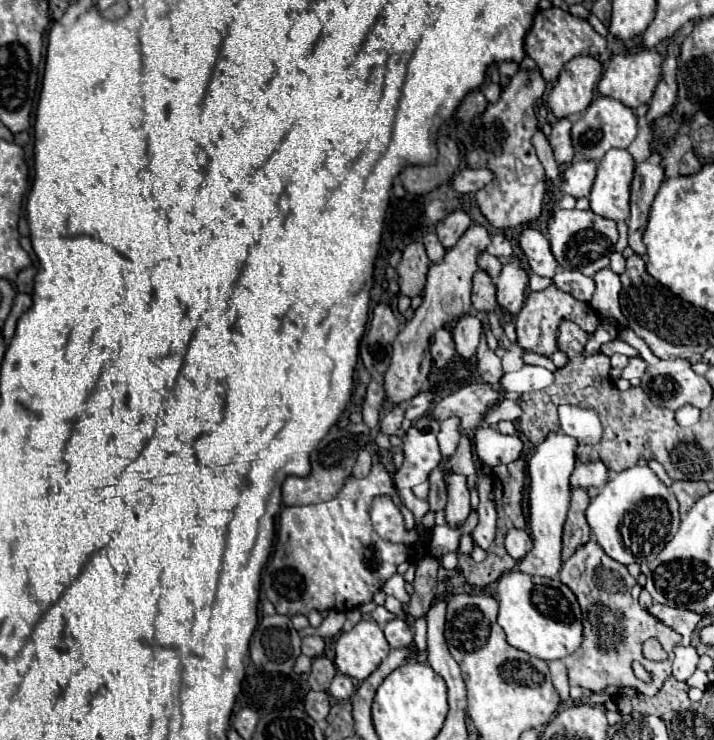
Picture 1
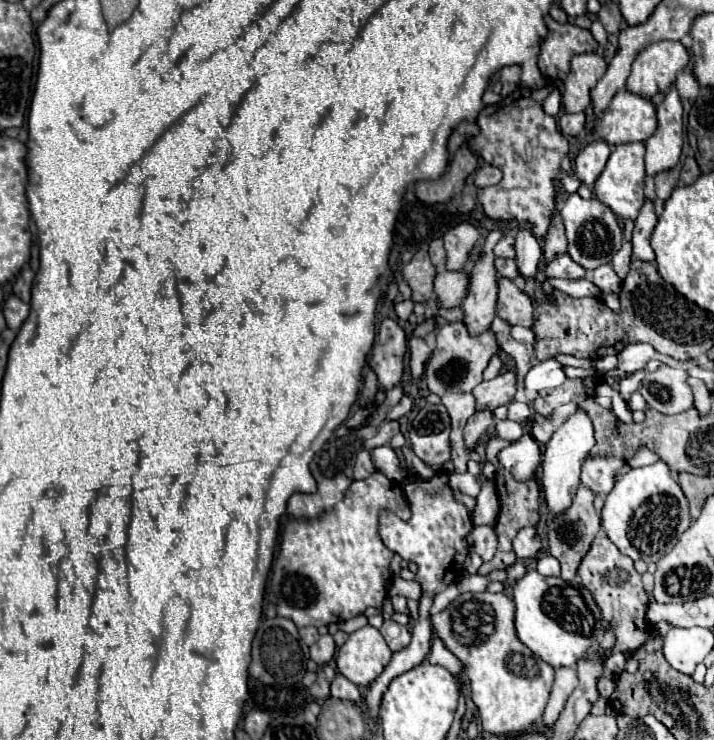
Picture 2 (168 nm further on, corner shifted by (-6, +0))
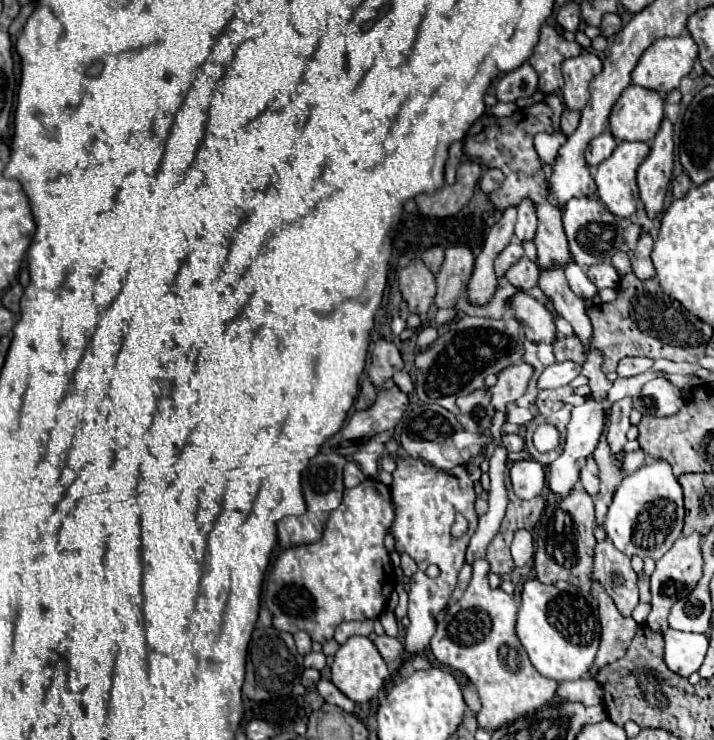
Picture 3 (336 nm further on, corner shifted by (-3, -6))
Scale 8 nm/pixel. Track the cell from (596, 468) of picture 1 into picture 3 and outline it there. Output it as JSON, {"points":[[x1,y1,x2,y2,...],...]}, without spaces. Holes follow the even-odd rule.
{"points":[[587,457,587,463,581,469,581,485,591,497,595,497,599,493,599,469,597,469,597,463,593,457]]}

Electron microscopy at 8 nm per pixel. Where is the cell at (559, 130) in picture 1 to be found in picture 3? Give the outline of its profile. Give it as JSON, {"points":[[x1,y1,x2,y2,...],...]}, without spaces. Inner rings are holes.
{"points":[[565,109,561,115,561,129,565,131,565,135,571,135,579,125,579,111,571,111]]}

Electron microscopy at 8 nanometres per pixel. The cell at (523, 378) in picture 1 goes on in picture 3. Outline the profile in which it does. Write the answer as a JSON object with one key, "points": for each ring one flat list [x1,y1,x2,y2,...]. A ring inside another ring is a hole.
{"points":[[563,361,563,363,553,363,549,365,541,377,539,377,539,387,541,389,557,389,563,385,569,385,577,375,581,373,581,365,573,361]]}

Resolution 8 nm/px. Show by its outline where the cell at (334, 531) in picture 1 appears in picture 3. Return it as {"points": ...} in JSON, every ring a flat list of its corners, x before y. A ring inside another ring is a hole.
{"points":[[365,479,357,487,345,489,343,503,329,515,323,537,317,543,287,549,275,559,269,571,269,589,265,593,265,603,273,615,273,627,287,633,307,631,313,641,327,643,333,639,335,627,343,621,377,619,385,611,395,581,393,565,383,545,383,537,393,525,393,519,395,511,391,503,391,491,381,481]]}

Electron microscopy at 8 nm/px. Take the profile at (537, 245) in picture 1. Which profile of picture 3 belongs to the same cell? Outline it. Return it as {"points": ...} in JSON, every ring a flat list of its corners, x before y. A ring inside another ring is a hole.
{"points":[[569,263,565,267,565,277,569,281,569,287,571,291,577,295,577,297,583,297,583,299,593,299,597,295,597,287,589,281,589,277,585,275,585,271,577,265,577,263]]}

